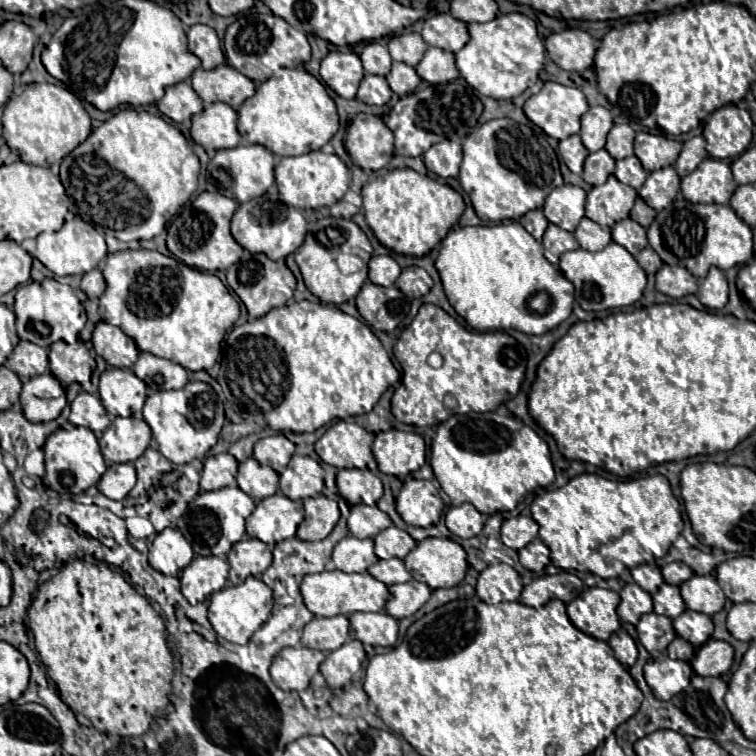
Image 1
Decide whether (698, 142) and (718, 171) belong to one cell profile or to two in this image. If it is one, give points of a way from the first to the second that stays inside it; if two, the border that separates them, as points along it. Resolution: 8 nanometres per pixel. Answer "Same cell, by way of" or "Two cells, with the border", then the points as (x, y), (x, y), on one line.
Two cells, with the border (681, 179), (685, 178), (688, 174), (694, 172), (694, 170), (696, 170), (696, 168), (700, 165), (700, 162), (709, 157)

